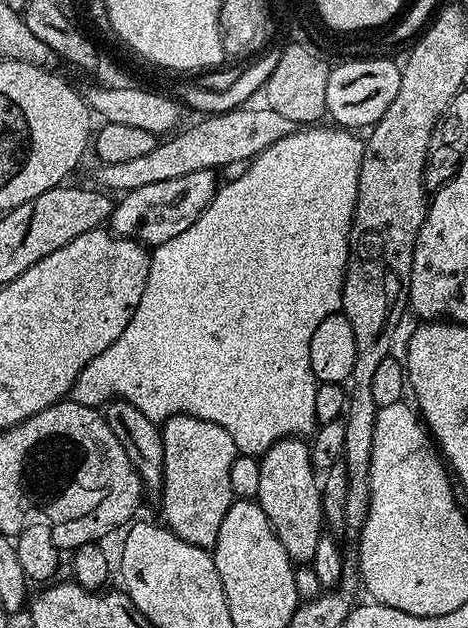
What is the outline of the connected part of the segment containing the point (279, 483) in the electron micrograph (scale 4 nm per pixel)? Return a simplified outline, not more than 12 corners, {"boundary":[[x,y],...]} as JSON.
{"boundary":[[305,438],[258,459],[280,545],[311,562],[324,533],[322,489]]}

